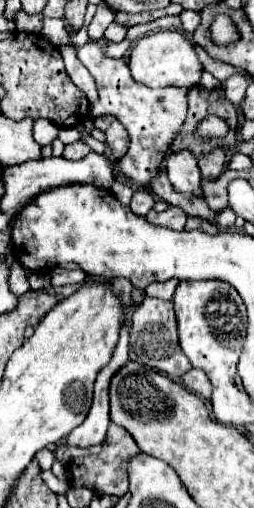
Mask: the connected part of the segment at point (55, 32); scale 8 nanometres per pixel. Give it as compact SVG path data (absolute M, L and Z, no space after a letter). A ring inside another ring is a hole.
M45 18L43 20L43 32L41 32L49 42L61 46L61 44L71 44L71 36L67 32L67 26L59 18Z

